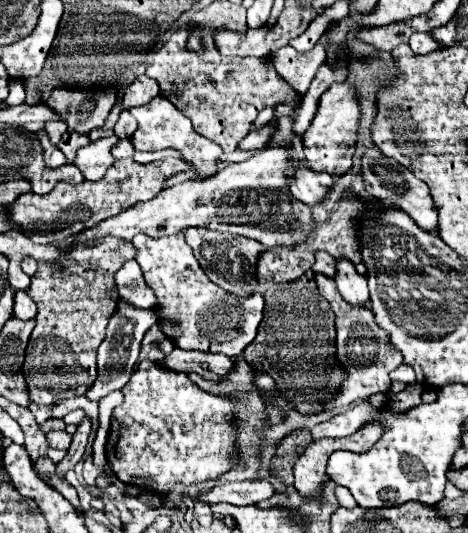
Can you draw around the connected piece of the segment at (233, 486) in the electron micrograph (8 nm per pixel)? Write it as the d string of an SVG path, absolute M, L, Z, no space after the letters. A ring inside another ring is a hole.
M244 480L244 482L228 482L228 484L206 488L200 492L200 500L206 504L228 502L236 506L246 506L246 504L268 500L274 494L276 490L268 480Z

